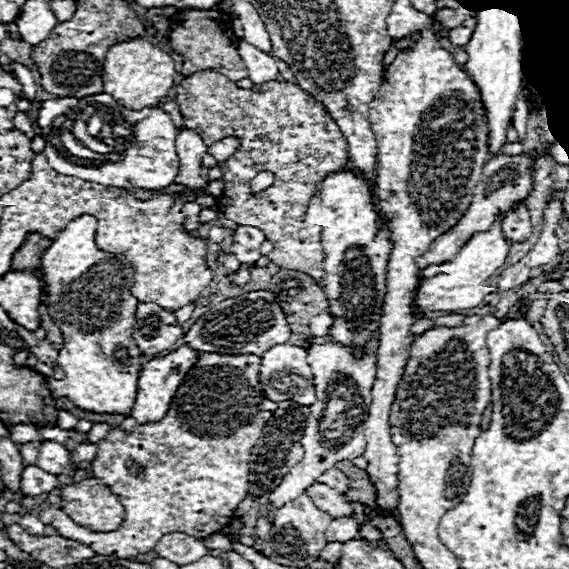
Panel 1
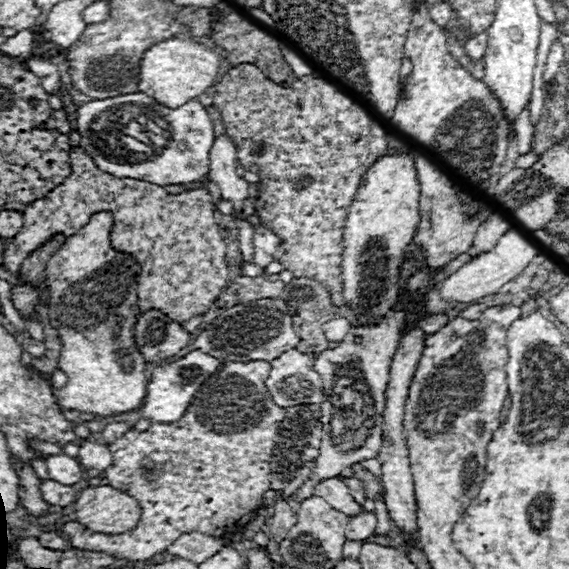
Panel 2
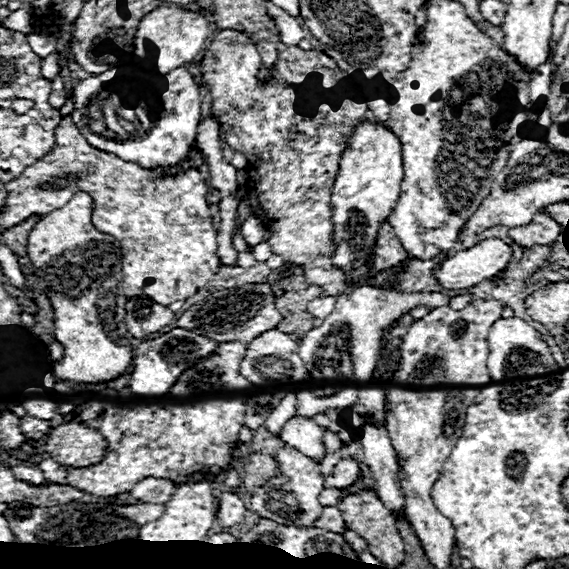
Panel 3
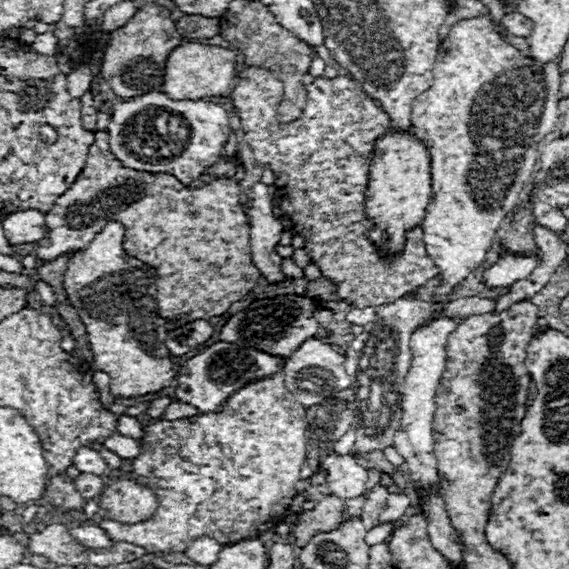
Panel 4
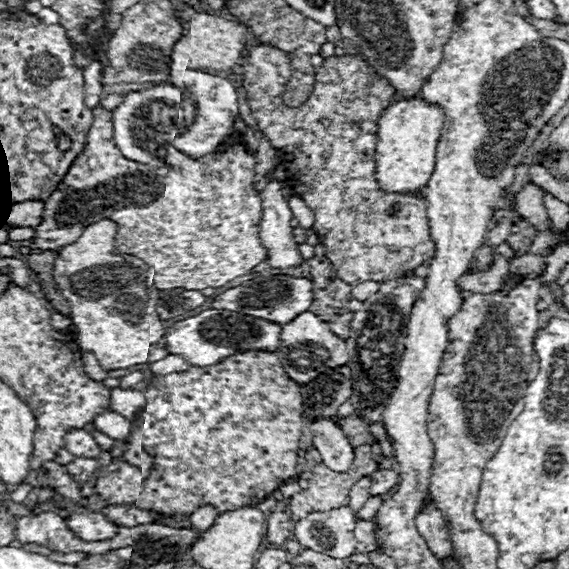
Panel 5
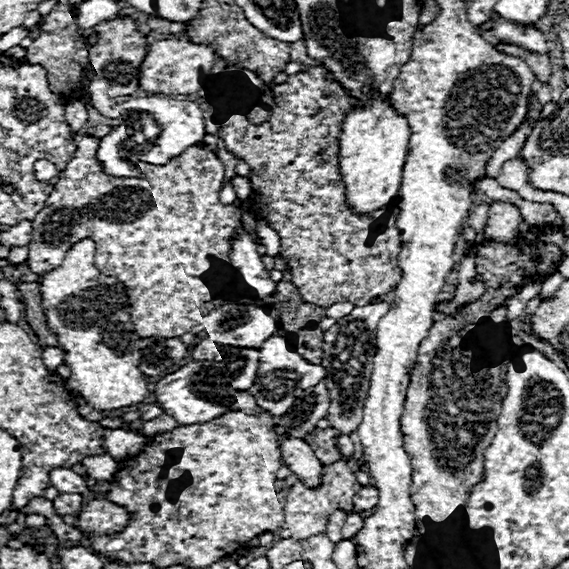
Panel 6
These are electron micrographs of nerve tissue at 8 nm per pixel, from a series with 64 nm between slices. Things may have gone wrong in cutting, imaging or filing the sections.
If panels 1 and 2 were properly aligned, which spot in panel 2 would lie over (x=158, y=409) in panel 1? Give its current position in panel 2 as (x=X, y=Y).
(x=170, y=413)

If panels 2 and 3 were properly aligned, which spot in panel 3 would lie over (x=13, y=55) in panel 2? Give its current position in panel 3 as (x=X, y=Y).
(x=14, y=29)

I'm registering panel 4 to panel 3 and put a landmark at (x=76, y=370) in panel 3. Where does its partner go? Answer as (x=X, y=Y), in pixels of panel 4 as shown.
(x=119, y=389)

